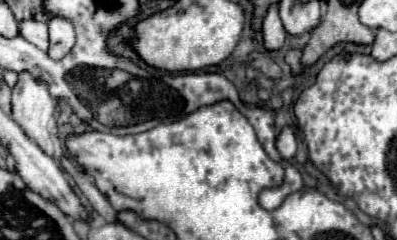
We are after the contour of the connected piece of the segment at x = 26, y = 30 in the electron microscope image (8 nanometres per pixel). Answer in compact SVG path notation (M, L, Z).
M21 21L19 23L19 33L43 51L49 49L48 29L48 24L42 21Z

